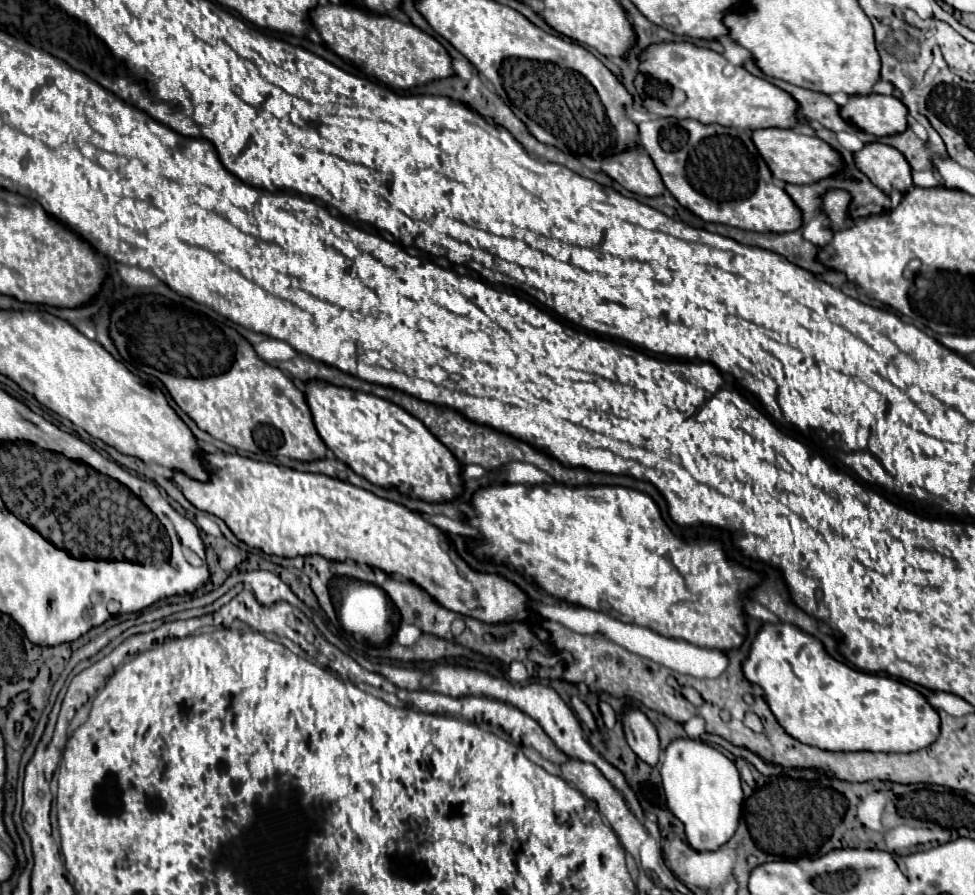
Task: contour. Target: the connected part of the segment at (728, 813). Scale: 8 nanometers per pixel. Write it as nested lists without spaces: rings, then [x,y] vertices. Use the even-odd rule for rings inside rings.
[[[674,740],[660,764],[668,810],[684,824],[686,840],[694,850],[718,850],[726,844],[740,822],[744,792],[732,760],[700,740]]]

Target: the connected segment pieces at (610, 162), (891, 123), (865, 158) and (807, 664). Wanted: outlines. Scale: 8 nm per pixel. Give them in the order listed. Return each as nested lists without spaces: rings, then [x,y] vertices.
[[[642,148],[606,158],[602,162],[602,170],[610,178],[614,178],[618,184],[622,184],[626,190],[638,196],[654,198],[654,196],[664,194],[666,190],[652,158]]]
[[[850,96],[848,104],[840,108],[840,114],[860,130],[878,138],[902,134],[908,128],[908,110],[894,96]]]
[[[880,142],[866,144],[860,152],[854,154],[854,160],[856,166],[872,180],[872,184],[876,184],[886,194],[900,190],[900,184],[902,194],[912,186],[912,168],[904,154],[892,146]]]
[[[764,624],[742,670],[752,684],[764,688],[780,726],[796,740],[822,750],[916,752],[940,734],[940,716],[924,694],[896,678],[868,674],[834,660],[820,640],[792,624]]]

